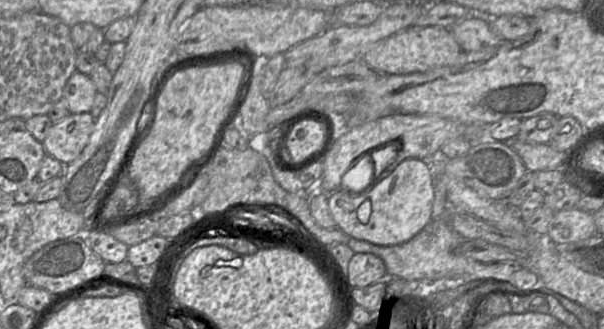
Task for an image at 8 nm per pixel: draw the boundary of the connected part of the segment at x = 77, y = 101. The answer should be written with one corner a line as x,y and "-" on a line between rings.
75,71
66,83
62,100
71,114
90,113
96,94
90,76

